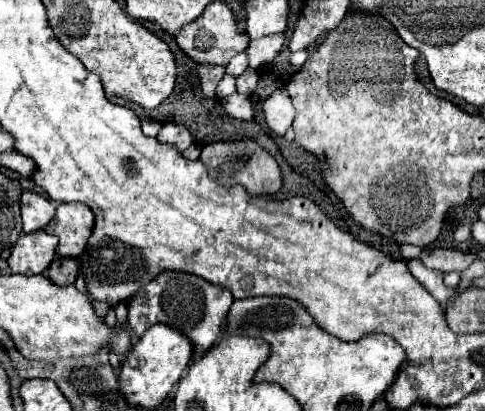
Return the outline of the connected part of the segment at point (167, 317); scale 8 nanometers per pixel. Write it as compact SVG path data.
M171 270L171 272L161 272L159 276L155 276L155 280L141 286L141 290L135 296L131 296L127 306L129 308L127 322L133 328L135 336L141 336L155 322L163 322L173 328L179 328L193 342L195 356L199 356L207 348L211 348L221 336L223 322L229 314L231 304L233 304L233 296L227 288L219 284L211 284L187 272Z

